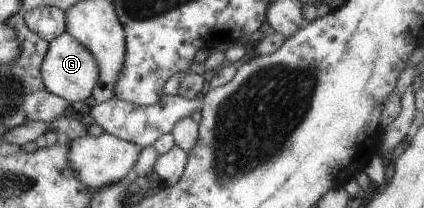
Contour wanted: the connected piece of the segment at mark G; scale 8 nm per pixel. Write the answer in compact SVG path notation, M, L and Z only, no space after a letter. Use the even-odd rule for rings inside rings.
M64 31L49 41L40 66L40 75L45 90L71 104L73 101L82 101L90 97L92 88L96 85L98 66L90 51Z

